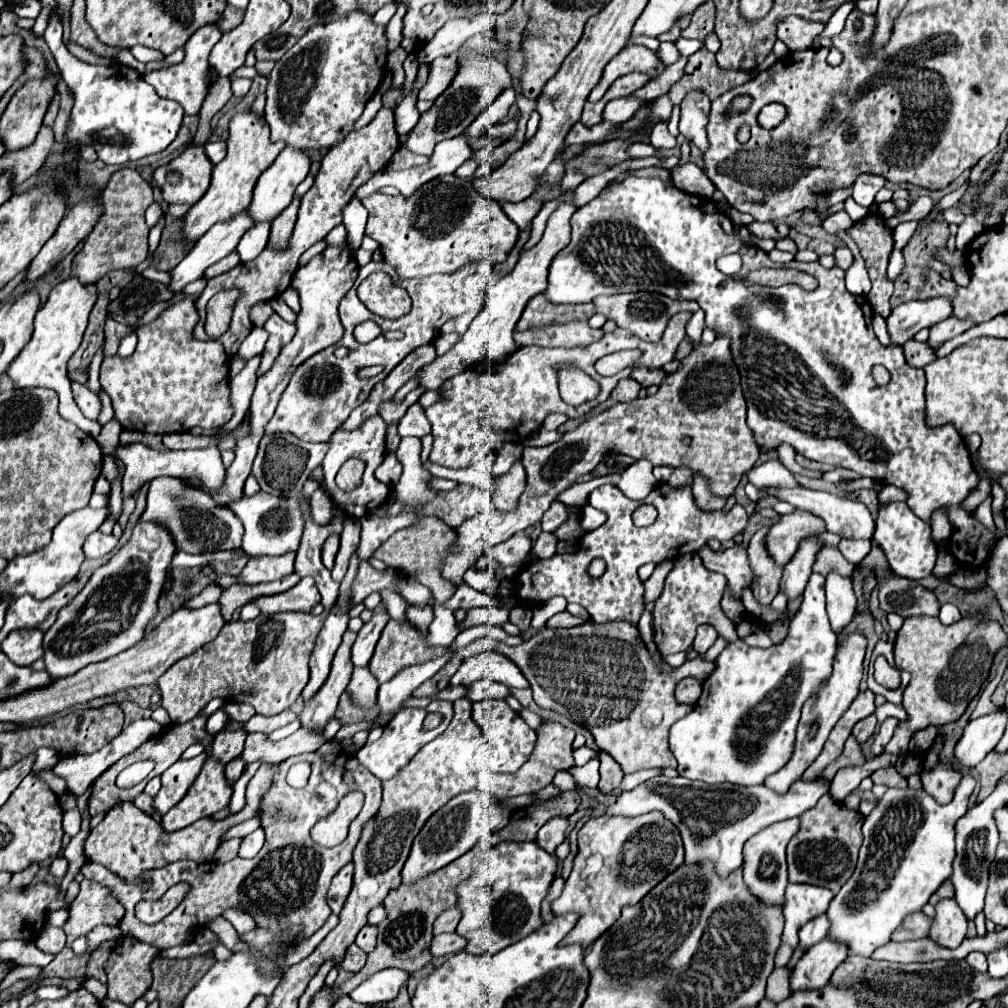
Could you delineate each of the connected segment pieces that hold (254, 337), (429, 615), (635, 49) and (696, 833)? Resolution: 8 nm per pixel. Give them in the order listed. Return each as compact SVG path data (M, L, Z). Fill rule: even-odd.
M253 327L253 331L247 335L247 339L241 343L239 351L235 353L235 357L243 359L243 361L249 361L253 359L255 355L259 355L265 347L265 341L267 341L267 331L263 327Z
M408 605L407 617L415 628L428 629L434 617L433 607L431 605L424 607Z
M625 45L625 47L607 63L601 81L597 83L597 87L595 87L595 89L591 91L591 95L589 95L589 101L591 101L591 103L599 101L617 77L623 77L623 75L633 73L633 71L645 73L645 75L649 75L649 77L657 77L657 75L661 75L663 69L665 69L663 63L657 59L657 55L655 55L651 49L639 47L639 45L631 45L631 47Z
M653 777L641 783L629 793L621 793L613 805L607 807L609 815L643 815L647 811L661 811L677 829L681 831L685 843L685 861L703 863L711 859L715 863L717 875L727 877L743 861L743 843L753 837L763 827L785 821L789 817L799 817L813 809L821 795L829 789L827 779L817 777L813 781L799 779L791 785L787 793L775 793L767 787L741 787L741 785L707 785L701 781L691 781L685 777Z

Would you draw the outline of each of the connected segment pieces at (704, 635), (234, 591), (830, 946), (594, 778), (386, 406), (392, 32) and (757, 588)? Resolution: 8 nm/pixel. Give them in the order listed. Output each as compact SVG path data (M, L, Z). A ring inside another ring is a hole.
M701 625L701 627L697 629L695 641L693 641L693 649L699 653L699 657L703 657L705 651L715 643L715 639L717 639L715 627L711 627L711 625Z
M289 575L283 577L281 581L271 581L271 583L257 583L255 585L233 584L226 588L220 596L218 603L221 606L221 613L225 621L230 621L234 611L263 595L275 595L283 593L299 583L299 575Z
M823 939L809 947L805 955L797 961L791 973L791 989L819 989L825 987L831 979L831 973L839 963L847 957L847 947L843 943L831 943L831 939Z
M593 758L587 765L583 765L583 767L571 767L571 769L567 769L573 777L575 777L575 781L577 781L577 785L581 785L581 787L597 787L597 783L599 783L599 759Z
M417 387L417 389L413 389L411 393L407 393L405 399L403 399L401 403L395 403L393 399L389 399L389 401L386 401L381 405L380 416L386 423L399 421L399 419L405 415L405 411L407 411L413 403L419 401L419 397L421 397L423 393L425 393L425 389L423 389L423 387Z
M397 3L397 13L393 15L393 19L391 19L389 25L387 25L387 39L389 39L389 45L387 45L387 47L389 47L389 51L397 49L399 43L401 43L401 39L403 39L401 29L403 29L405 11L407 11L407 7L403 7L403 3Z
M761 527L753 535L753 539L747 547L749 563L751 563L751 569L755 573L751 589L753 589L755 599L761 605L769 605L773 601L773 597L779 591L779 581L781 581L781 575L783 575L783 567L775 565L775 561L767 553L767 547L765 547L767 531L769 531L769 527Z

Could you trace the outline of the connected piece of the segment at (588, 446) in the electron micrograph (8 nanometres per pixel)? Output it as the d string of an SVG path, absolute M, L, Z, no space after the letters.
M717 337L711 345L701 343L695 347L677 371L667 373L655 395L617 403L583 421L573 431L563 433L553 445L527 447L521 459L527 471L527 485L515 511L499 511L489 518L473 517L457 527L457 541L441 563L441 575L455 587L463 585L465 567L471 567L493 545L499 545L529 525L537 525L563 489L573 485L577 477L591 473L611 453L647 459L653 465L689 467L693 473L709 479L713 495L729 499L743 473L759 459L759 447L745 423L745 397L731 355L731 339Z

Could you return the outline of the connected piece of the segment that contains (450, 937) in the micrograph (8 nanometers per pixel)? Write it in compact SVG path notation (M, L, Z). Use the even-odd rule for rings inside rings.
M443 933L443 935L433 937L431 953L435 957L439 957L439 955L451 955L451 953L463 951L465 945L467 945L467 941L461 935L457 935L457 933Z

